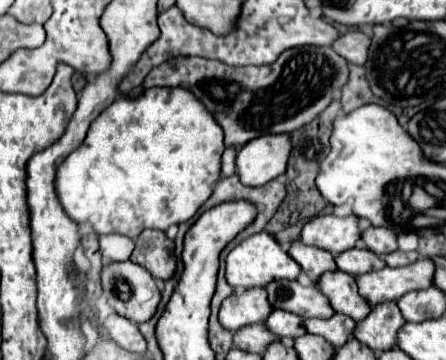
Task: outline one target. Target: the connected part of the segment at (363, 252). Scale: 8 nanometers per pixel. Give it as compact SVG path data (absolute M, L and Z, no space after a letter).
M367 248L347 250L347 252L339 254L339 256L335 256L335 262L337 262L339 270L343 270L343 272L347 272L351 276L361 276L367 270L379 270L379 268L387 266L383 258L379 258L377 254L373 254Z

